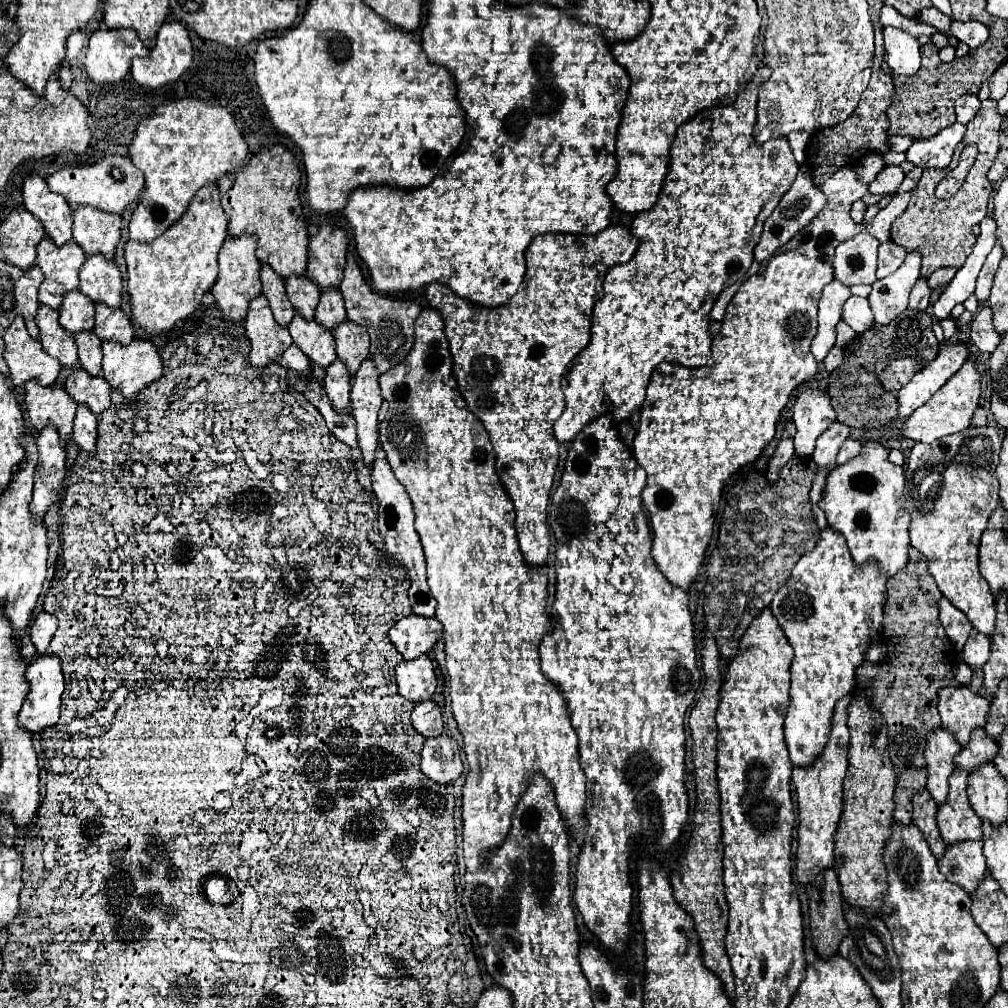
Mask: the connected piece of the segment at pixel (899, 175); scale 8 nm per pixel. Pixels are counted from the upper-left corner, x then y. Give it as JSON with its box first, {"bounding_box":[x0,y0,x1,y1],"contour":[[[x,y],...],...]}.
{"bounding_box":[868,166,904,196],"contour":[[[886,166],[878,174],[878,178],[868,186],[868,192],[870,194],[882,194],[882,196],[894,194],[900,188],[902,180],[904,180],[904,172],[900,166]]]}

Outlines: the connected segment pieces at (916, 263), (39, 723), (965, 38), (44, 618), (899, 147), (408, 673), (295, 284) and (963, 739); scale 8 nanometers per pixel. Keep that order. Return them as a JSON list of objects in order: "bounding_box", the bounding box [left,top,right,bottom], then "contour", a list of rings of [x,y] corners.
[{"bounding_box":[868,252,920,324],"contour":[[[910,252],[904,264],[894,274],[872,284],[868,300],[876,324],[890,324],[906,310],[908,294],[918,278],[920,278],[920,254]]]},{"bounding_box":[18,654,64,732],"contour":[[[38,654],[26,668],[26,680],[28,680],[30,692],[24,698],[22,710],[18,714],[18,722],[22,728],[30,732],[42,732],[48,726],[54,726],[60,716],[60,696],[64,692],[64,676],[62,676],[60,658],[56,654]]]},{"bounding_box":[946,22,988,48],"contour":[[[952,22],[950,32],[946,36],[956,36],[960,42],[966,42],[970,48],[978,48],[988,40],[988,28],[982,22]]]},{"bounding_box":[30,612,58,652],"contour":[[[48,612],[38,614],[38,618],[34,620],[34,624],[30,628],[30,638],[32,638],[32,644],[36,646],[38,652],[46,652],[56,628],[58,628],[58,618],[56,616],[52,616]]]},{"bounding_box":[888,136,913,153],"contour":[[[889,136],[888,145],[890,150],[898,153],[906,152],[912,145],[913,139],[910,136]]]},{"bounding_box":[396,654,436,700],"contour":[[[422,654],[414,660],[402,660],[396,666],[396,682],[398,682],[398,694],[412,700],[428,700],[436,690],[436,674],[432,660]]]},{"bounding_box":[286,276,320,320],"contour":[[[304,276],[288,278],[286,294],[288,294],[294,310],[302,318],[306,318],[306,320],[314,318],[314,310],[316,310],[318,302],[320,302],[320,290],[310,280],[306,280]]]},{"bounding_box":[938,688,990,746],"contour":[[[942,688],[938,698],[942,728],[952,732],[960,746],[966,746],[972,730],[986,726],[990,700],[980,694],[972,694],[968,688]]]}]

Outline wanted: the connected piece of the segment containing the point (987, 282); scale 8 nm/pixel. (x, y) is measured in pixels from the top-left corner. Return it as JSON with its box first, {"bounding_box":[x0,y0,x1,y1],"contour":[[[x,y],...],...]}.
{"bounding_box":[974,244,1004,304],"contour":[[[996,244],[996,246],[992,248],[992,252],[988,254],[982,270],[980,270],[980,276],[978,276],[978,282],[976,282],[976,292],[974,292],[980,304],[986,304],[986,302],[988,302],[990,288],[992,288],[992,278],[994,278],[996,270],[998,270],[998,264],[1000,264],[1002,256],[1004,256],[1004,254],[1002,254],[1002,248]]]}

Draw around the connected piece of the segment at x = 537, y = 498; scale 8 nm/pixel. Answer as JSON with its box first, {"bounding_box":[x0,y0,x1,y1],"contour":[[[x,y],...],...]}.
{"bounding_box":[426,226,638,568],"contour":[[[608,226],[606,230],[602,230],[600,234],[596,236],[572,236],[572,234],[542,234],[542,236],[536,236],[532,240],[532,244],[528,246],[526,250],[526,274],[524,274],[524,280],[520,284],[520,290],[516,292],[516,296],[512,296],[508,300],[506,306],[500,306],[500,308],[482,308],[482,306],[476,306],[476,304],[470,304],[468,300],[462,300],[458,298],[448,286],[442,286],[442,284],[430,284],[426,288],[426,298],[428,298],[428,304],[430,308],[438,310],[444,318],[444,334],[448,338],[448,344],[450,344],[450,354],[452,354],[452,360],[454,360],[454,366],[452,366],[452,374],[458,382],[458,390],[460,394],[464,396],[470,412],[484,424],[484,428],[488,430],[490,434],[490,442],[496,450],[496,474],[502,482],[502,486],[506,488],[508,496],[512,498],[514,502],[514,508],[516,508],[516,536],[518,536],[518,542],[520,542],[520,550],[522,550],[522,556],[524,560],[528,562],[530,568],[542,568],[546,564],[546,558],[548,558],[548,546],[550,546],[550,532],[548,532],[548,524],[546,524],[546,514],[548,514],[548,500],[550,500],[550,490],[552,490],[552,482],[554,482],[554,474],[556,474],[556,468],[558,468],[558,442],[554,438],[554,432],[552,432],[552,424],[562,416],[564,412],[564,394],[560,390],[560,380],[562,380],[562,374],[566,370],[566,366],[572,362],[572,358],[582,350],[586,348],[588,344],[588,338],[590,338],[590,318],[592,318],[592,308],[596,304],[596,300],[602,298],[602,282],[604,282],[604,274],[608,272],[610,266],[614,264],[624,264],[628,262],[634,252],[638,248],[638,240],[634,240],[634,236],[630,234],[628,228],[624,226]]]}

